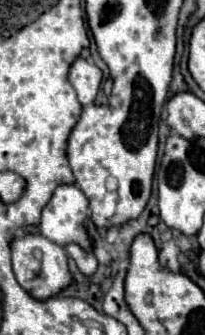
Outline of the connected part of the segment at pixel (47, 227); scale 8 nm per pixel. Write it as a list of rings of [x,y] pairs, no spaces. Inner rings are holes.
[[[61,183],[55,187],[53,197],[41,213],[39,229],[47,239],[55,241],[57,245],[67,245],[75,241],[83,249],[91,251],[89,235],[85,227],[81,227],[81,221],[85,221],[87,215],[87,197],[83,195],[83,191],[73,183]]]

